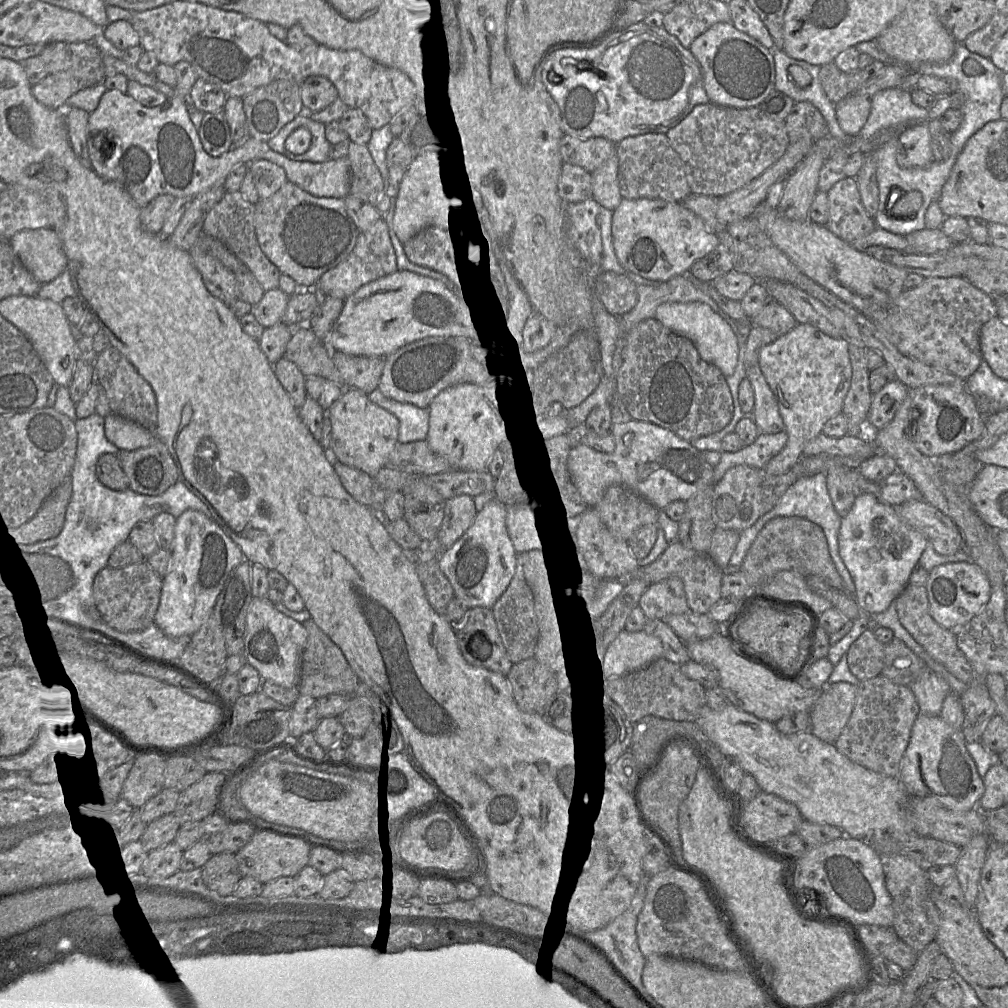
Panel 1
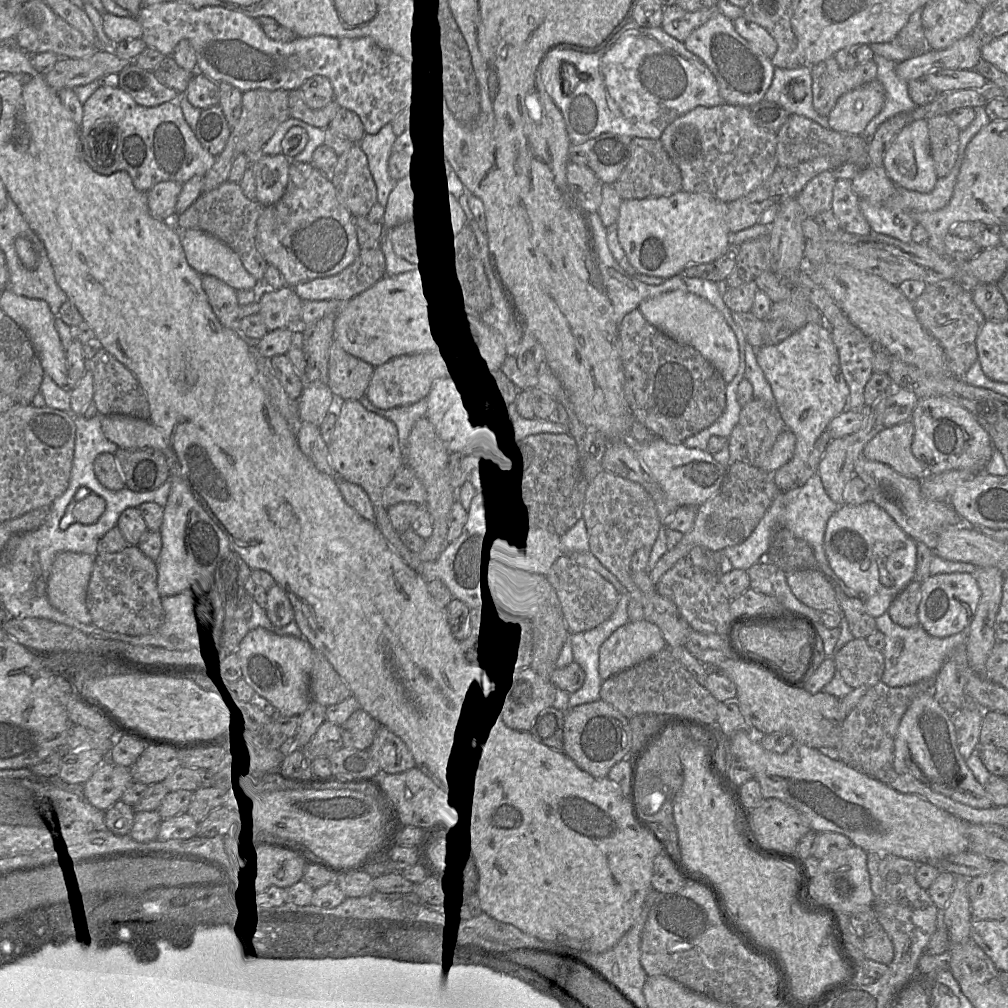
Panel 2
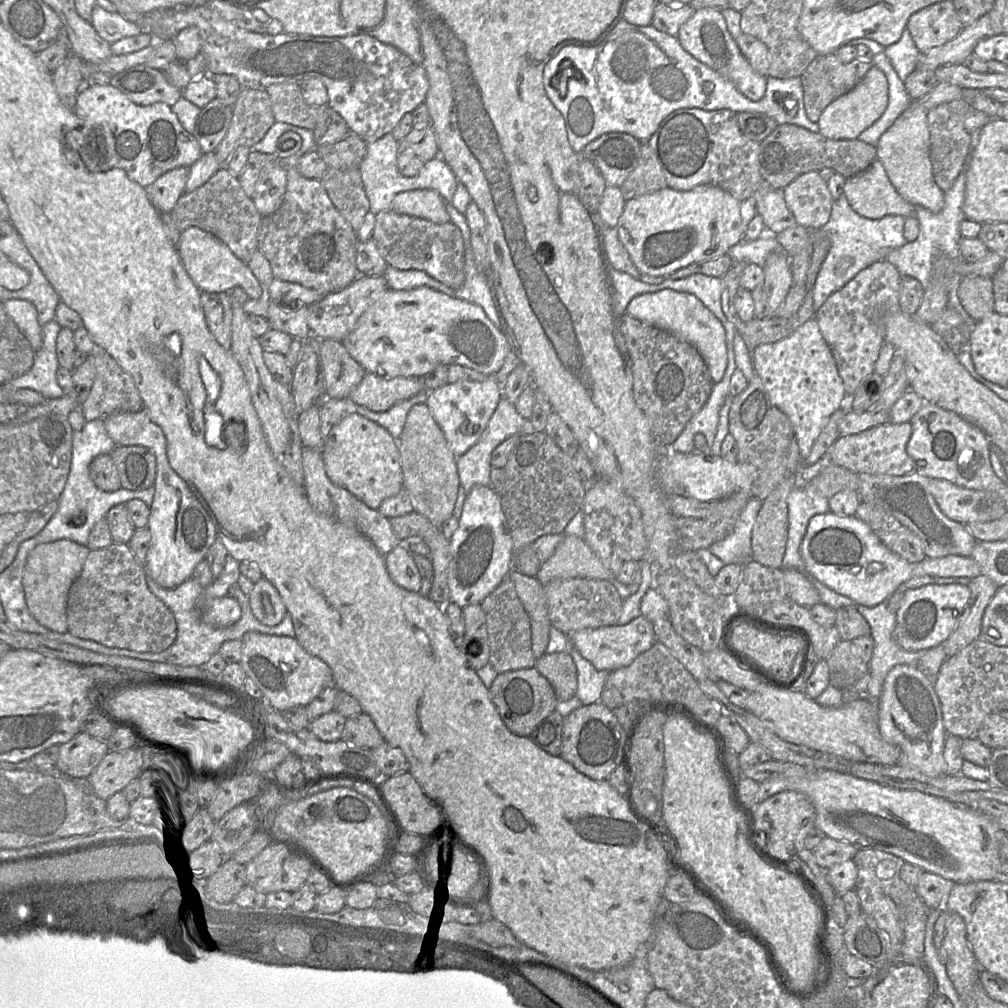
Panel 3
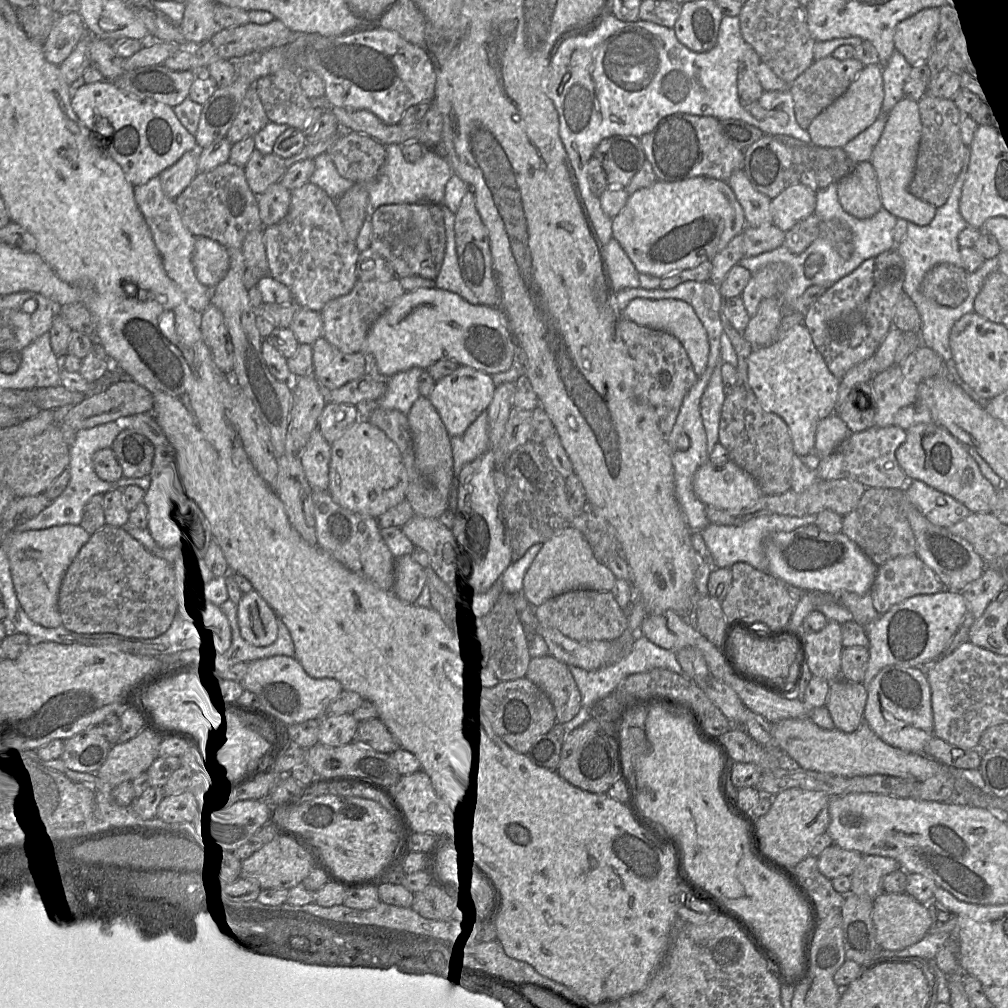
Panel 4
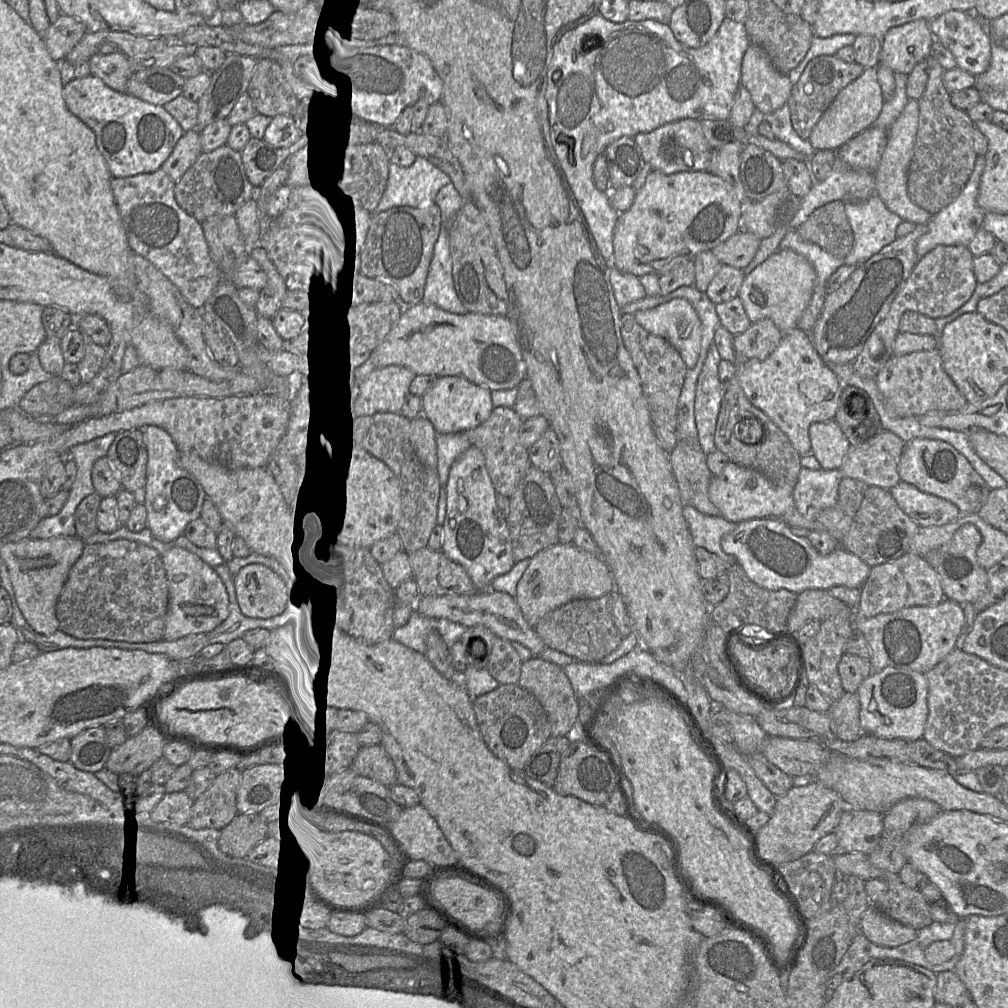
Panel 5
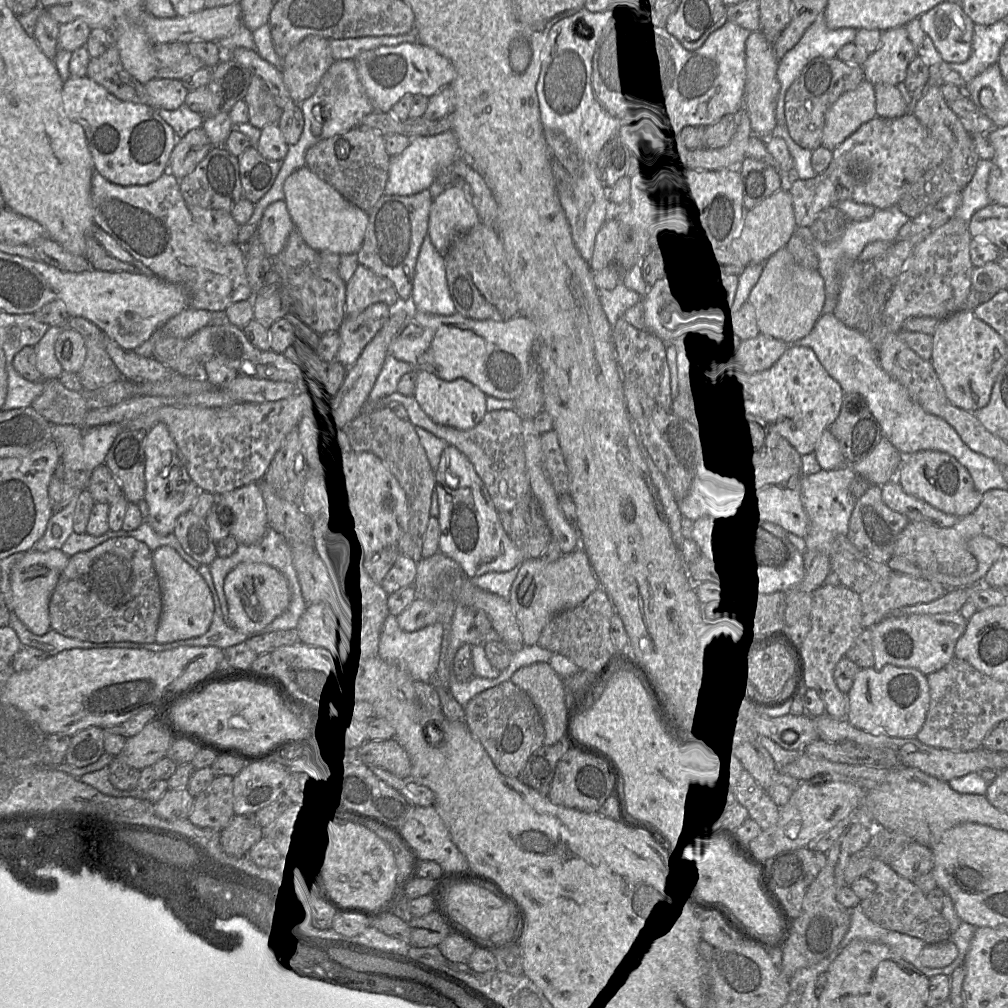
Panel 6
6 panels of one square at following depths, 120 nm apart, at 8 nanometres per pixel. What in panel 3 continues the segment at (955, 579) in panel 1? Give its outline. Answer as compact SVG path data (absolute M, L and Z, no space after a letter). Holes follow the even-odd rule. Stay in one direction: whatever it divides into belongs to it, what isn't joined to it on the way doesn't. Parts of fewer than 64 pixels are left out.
M930 584L907 590L896 613L894 640L904 650L912 652L929 650L941 645L956 628L970 596L969 587L960 584Z

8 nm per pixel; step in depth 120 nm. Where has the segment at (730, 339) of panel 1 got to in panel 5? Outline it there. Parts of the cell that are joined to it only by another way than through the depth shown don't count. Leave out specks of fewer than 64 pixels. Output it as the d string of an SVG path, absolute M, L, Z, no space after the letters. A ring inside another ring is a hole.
M675 298L655 308L637 311L637 323L648 333L664 338L692 369L701 349L701 321L684 298Z

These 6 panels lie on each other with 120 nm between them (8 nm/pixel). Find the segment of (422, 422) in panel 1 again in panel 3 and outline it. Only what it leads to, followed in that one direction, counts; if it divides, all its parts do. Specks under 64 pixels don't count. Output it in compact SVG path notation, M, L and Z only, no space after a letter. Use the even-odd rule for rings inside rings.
M422 391L421 393L400 402L385 412L373 412L364 406L357 406L356 413L370 419L379 424L380 427L387 430L396 440L399 448L399 439L404 429L409 411L419 404L426 404L427 395L429 392Z

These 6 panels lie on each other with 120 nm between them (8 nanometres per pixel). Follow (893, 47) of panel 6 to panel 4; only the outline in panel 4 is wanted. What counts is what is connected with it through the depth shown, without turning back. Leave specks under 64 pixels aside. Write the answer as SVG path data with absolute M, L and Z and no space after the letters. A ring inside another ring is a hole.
M924 9L896 26L895 50L900 52L912 67L927 61L936 42L943 9Z

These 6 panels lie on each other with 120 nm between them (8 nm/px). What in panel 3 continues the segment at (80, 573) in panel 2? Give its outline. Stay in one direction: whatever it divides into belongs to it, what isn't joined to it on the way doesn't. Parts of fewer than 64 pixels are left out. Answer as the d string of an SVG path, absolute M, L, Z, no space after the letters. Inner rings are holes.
M68 539L37 545L29 554L23 574L23 588L28 609L44 627L68 631L67 599L71 585L80 575L90 549Z

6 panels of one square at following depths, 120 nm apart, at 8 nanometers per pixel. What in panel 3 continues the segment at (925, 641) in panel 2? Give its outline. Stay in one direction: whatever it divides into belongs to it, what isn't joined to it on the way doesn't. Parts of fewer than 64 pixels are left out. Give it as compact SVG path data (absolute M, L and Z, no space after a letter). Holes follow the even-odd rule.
M887 602L874 607L863 605L856 605L856 607L870 625L870 636L874 639L873 655L868 663L870 683L863 697L879 700L889 671L901 664L916 666L926 650L906 651L896 643L893 637L896 615L889 610Z

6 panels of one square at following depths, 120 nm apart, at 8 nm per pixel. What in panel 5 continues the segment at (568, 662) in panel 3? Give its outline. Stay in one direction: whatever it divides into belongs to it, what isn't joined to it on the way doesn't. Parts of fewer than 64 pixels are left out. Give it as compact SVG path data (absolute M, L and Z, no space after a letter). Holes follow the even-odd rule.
M541 658L523 662L518 685L534 695L547 713L551 736L567 736L578 720L579 704L563 668Z

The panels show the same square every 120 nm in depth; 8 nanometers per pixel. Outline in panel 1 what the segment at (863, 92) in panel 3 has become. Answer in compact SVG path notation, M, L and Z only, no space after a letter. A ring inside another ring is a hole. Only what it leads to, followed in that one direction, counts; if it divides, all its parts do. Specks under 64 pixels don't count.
M849 95L835 105L836 119L847 135L857 135L863 129L871 112L871 98Z

